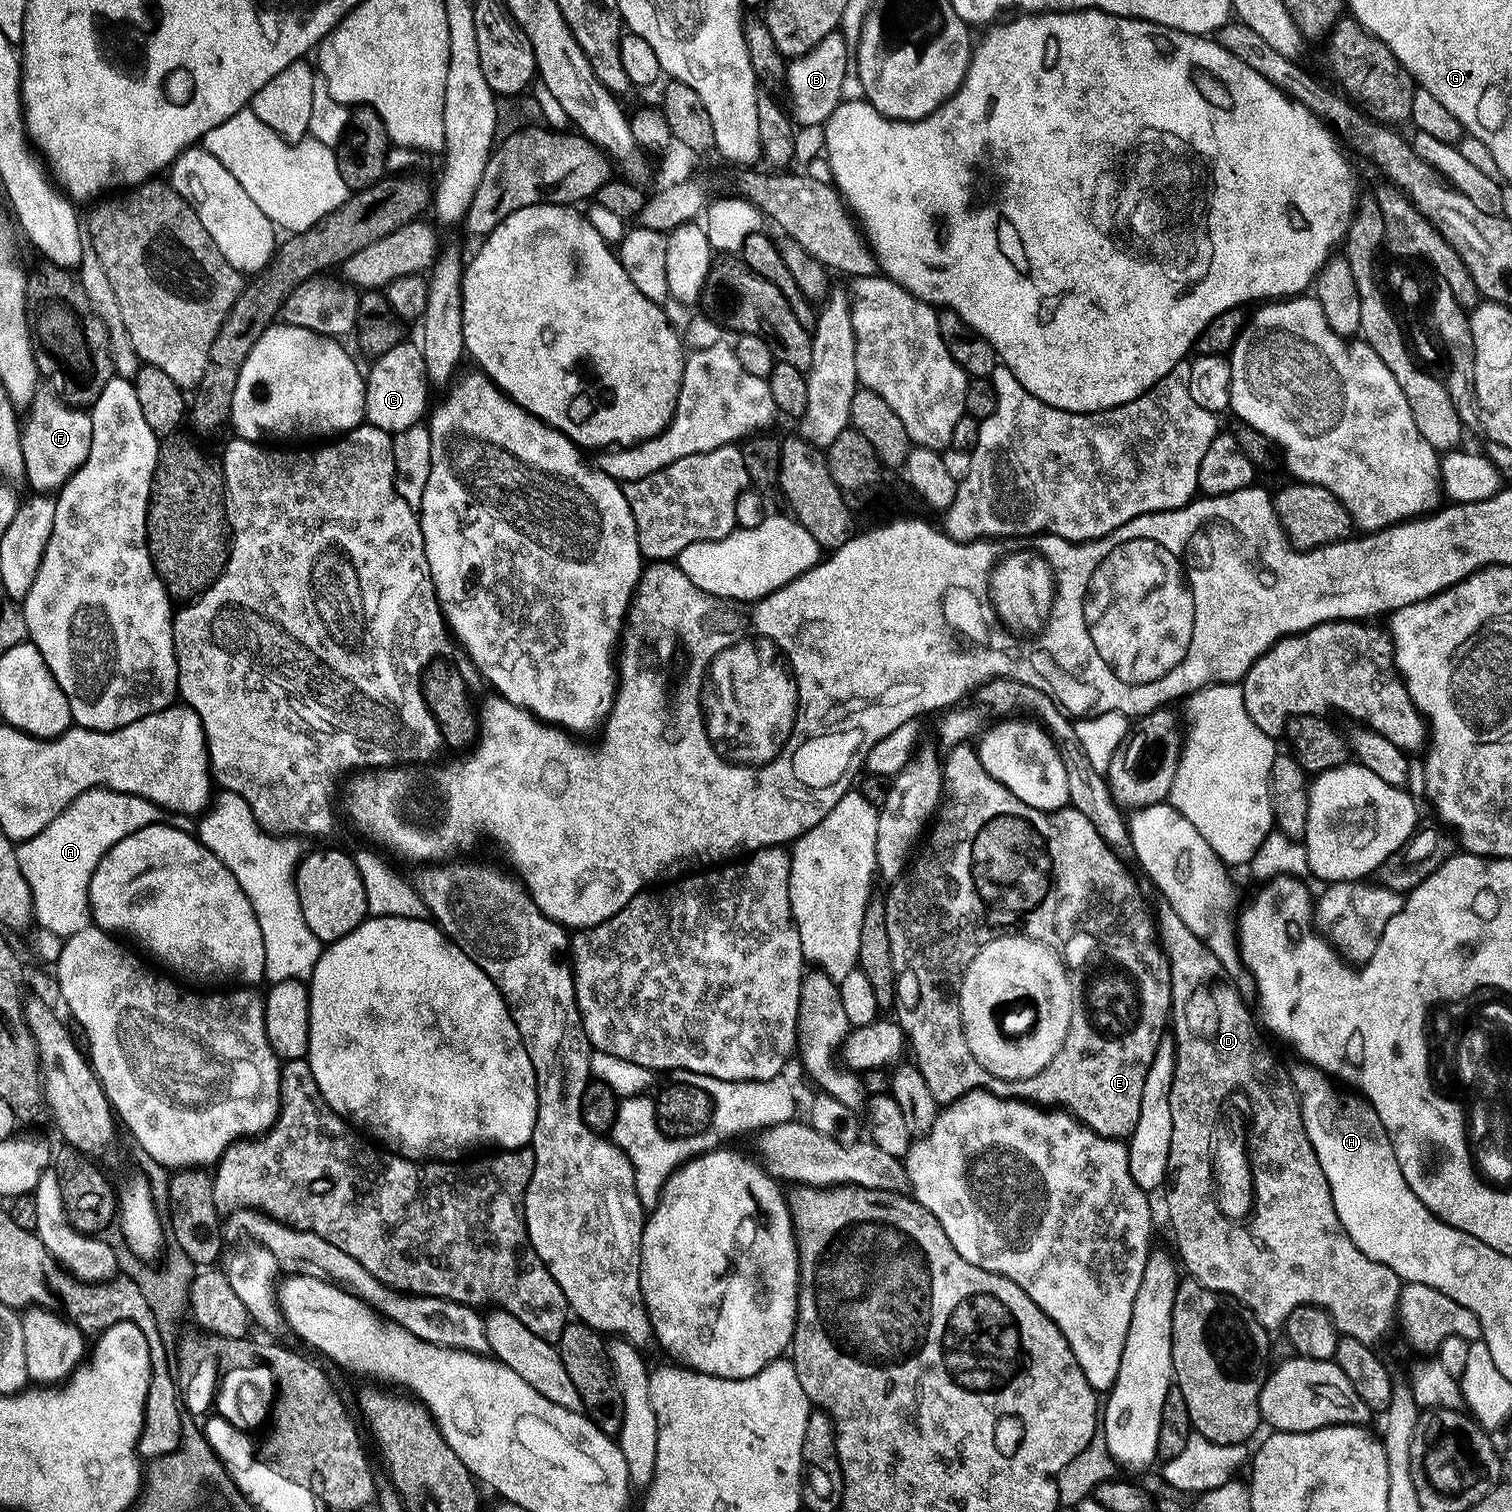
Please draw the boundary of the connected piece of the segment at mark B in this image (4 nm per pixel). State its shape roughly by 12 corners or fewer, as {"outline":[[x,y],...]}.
{"outline":[[831,35],[786,70],[801,127],[843,103],[850,44]]}

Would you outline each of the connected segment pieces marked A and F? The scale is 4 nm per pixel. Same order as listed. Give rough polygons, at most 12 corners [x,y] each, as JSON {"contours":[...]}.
{"contours":[[[93,788],[17,847],[34,920],[90,924],[90,882],[130,834],[161,823],[140,796]],[[37,395],[22,424],[26,484],[56,494],[90,458],[94,422]]]}

